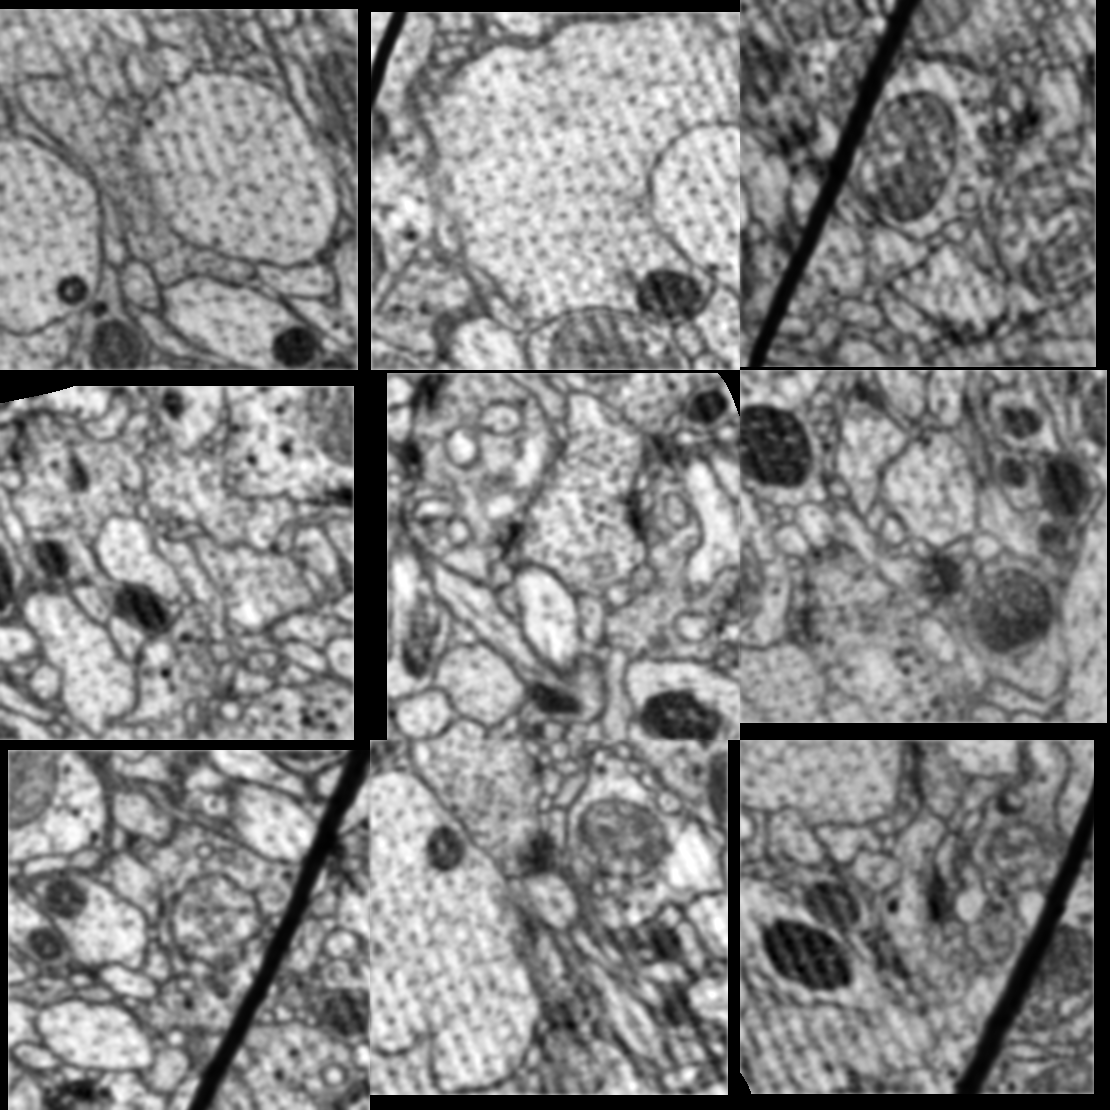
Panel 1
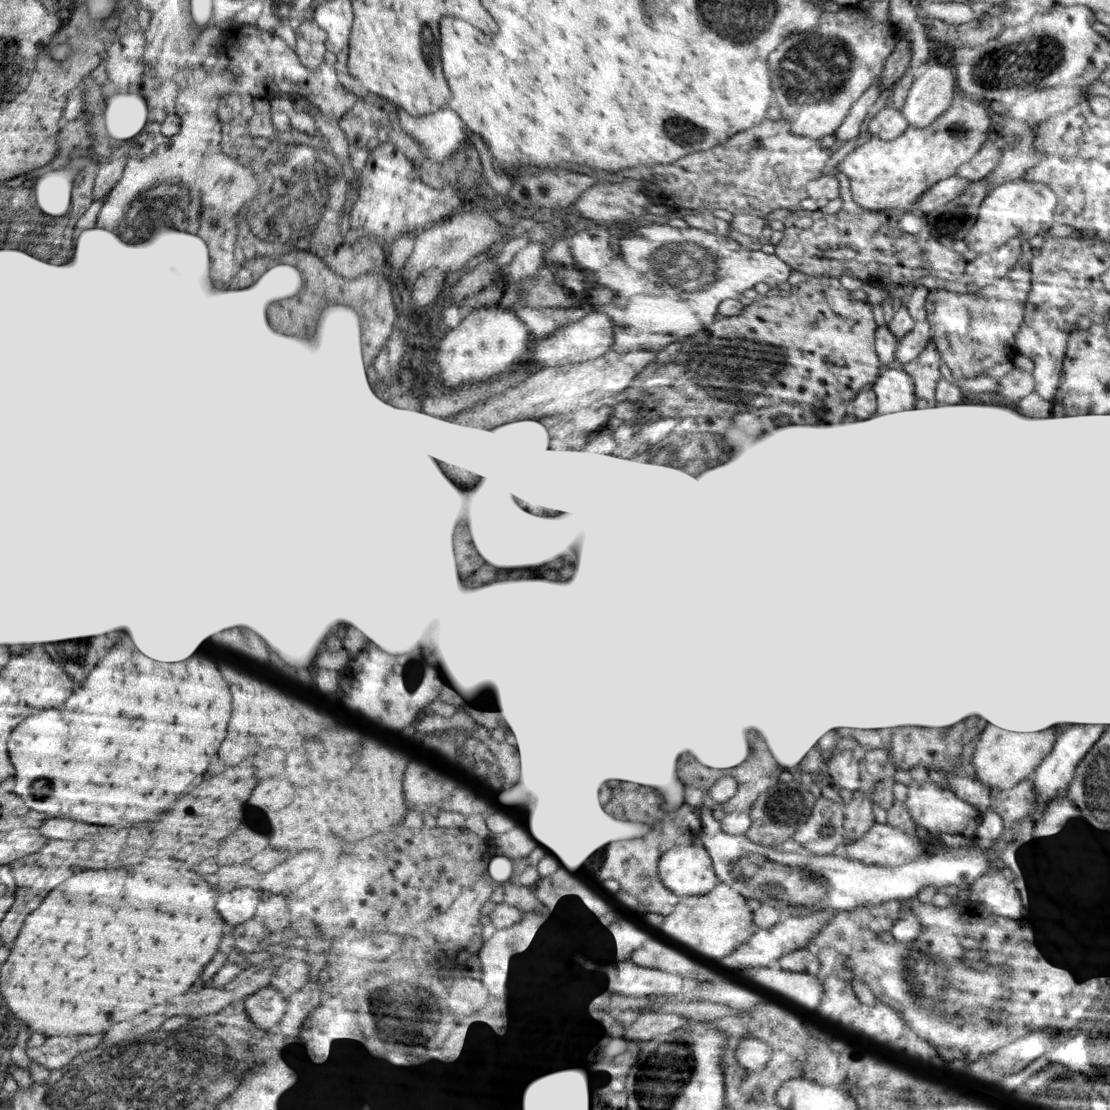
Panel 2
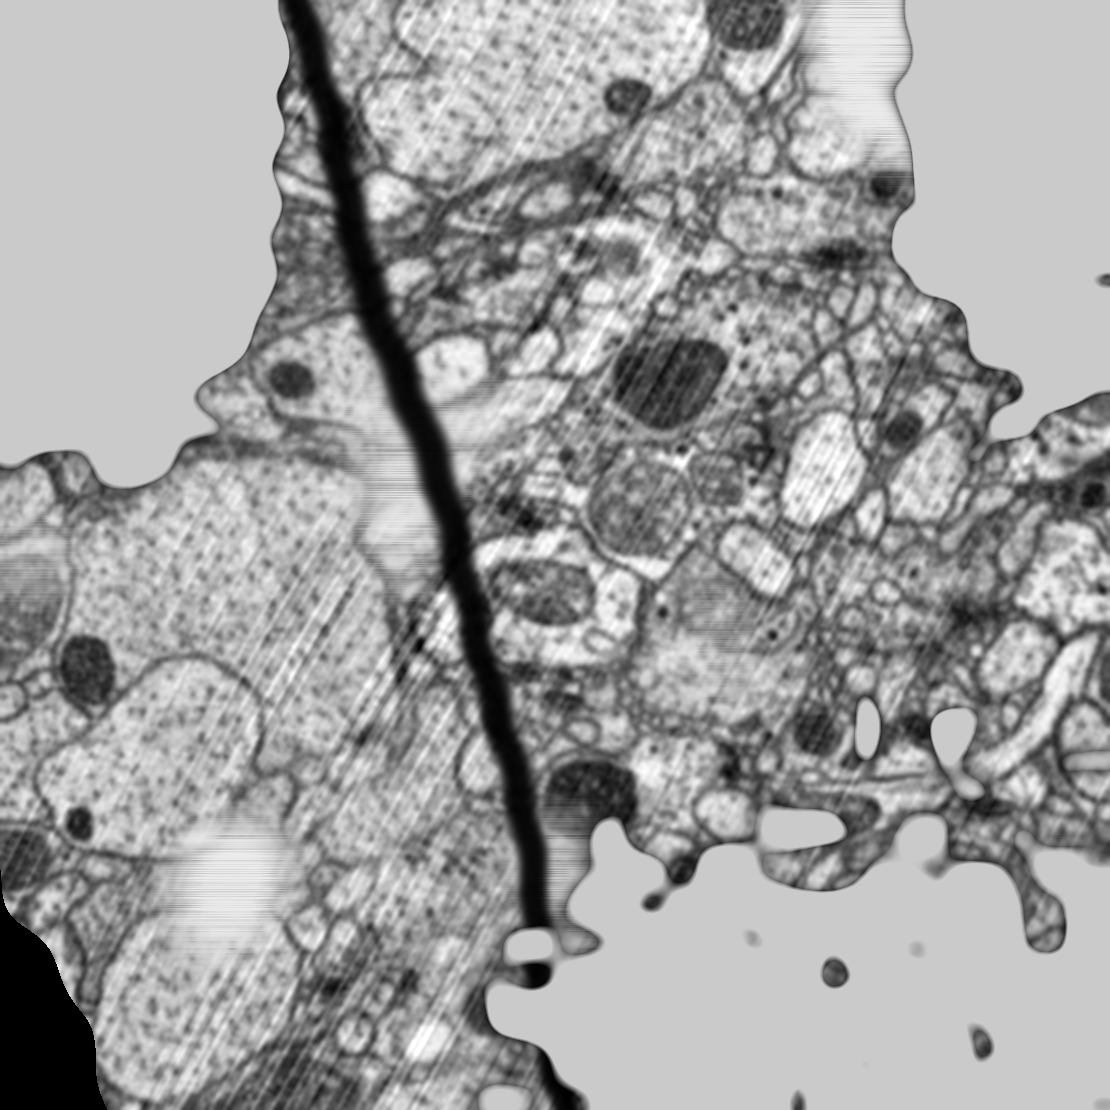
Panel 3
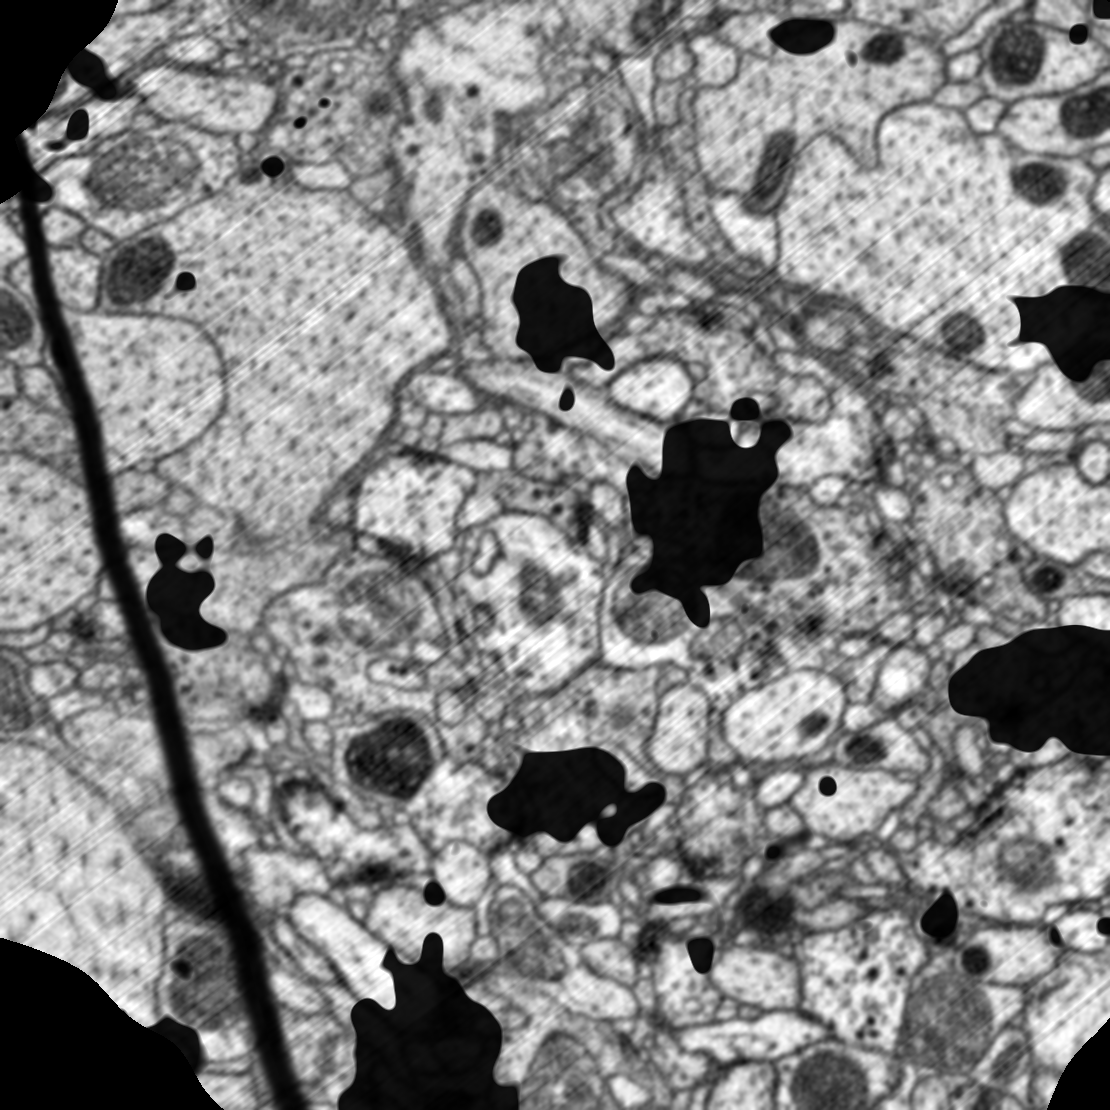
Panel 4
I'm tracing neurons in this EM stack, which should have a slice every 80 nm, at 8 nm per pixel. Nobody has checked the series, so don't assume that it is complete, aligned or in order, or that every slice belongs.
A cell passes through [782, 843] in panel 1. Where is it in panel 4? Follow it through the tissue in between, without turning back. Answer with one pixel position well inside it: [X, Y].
[759, 34]

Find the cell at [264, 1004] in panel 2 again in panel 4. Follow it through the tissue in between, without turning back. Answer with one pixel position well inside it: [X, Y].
[46, 680]

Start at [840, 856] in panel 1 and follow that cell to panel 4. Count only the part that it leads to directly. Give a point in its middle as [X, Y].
[719, 63]

